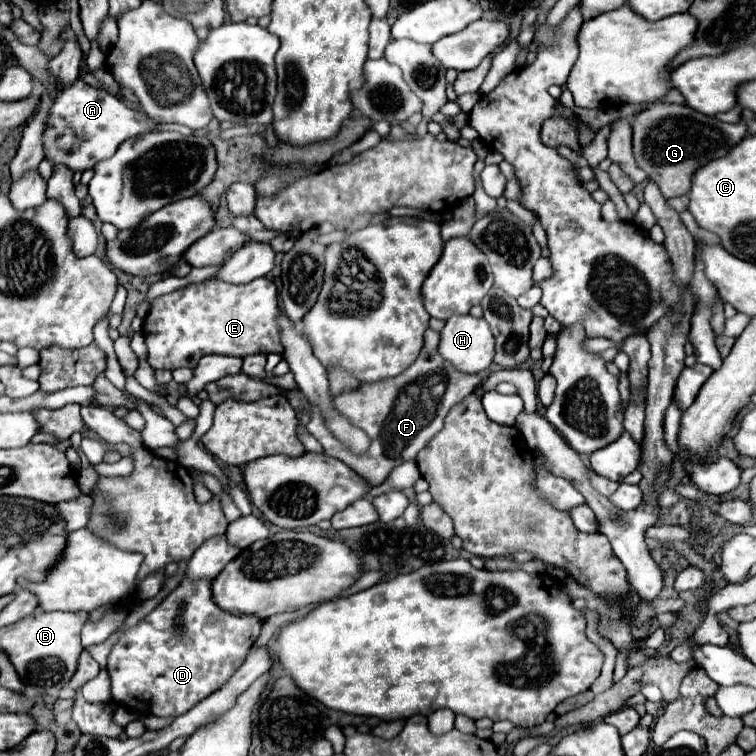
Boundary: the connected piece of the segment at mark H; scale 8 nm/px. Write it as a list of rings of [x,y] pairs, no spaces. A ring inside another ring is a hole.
[[[452,316],[440,332],[438,354],[464,374],[488,370],[494,358],[494,336],[484,318]]]

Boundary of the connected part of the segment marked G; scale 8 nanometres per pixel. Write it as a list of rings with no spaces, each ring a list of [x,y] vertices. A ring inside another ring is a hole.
[[[654,102],[634,116],[632,150],[638,168],[658,184],[666,198],[688,194],[692,174],[706,162],[726,156],[726,152],[746,136],[746,124],[726,124],[714,116],[694,112],[686,104]]]

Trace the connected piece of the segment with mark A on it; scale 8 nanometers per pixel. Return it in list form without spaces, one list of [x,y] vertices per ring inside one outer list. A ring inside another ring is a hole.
[[[78,80],[76,84],[54,94],[54,106],[50,110],[48,126],[44,132],[44,152],[46,158],[54,160],[54,164],[66,164],[74,172],[84,172],[94,168],[96,162],[112,156],[124,140],[150,132],[160,124],[164,122],[150,120],[150,116],[144,112],[136,112],[108,92]]]

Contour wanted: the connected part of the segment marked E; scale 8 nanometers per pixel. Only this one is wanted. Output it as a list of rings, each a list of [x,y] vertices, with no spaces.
[[[256,278],[250,284],[226,284],[222,280],[206,280],[200,284],[186,286],[182,290],[176,290],[172,294],[164,294],[152,300],[150,312],[144,318],[144,338],[148,348],[148,364],[158,370],[176,370],[176,368],[194,368],[198,360],[206,354],[226,354],[226,356],[238,356],[238,354],[256,354],[256,352],[278,352],[282,354],[282,342],[278,328],[274,320],[278,318],[278,292],[274,282],[268,278]]]

